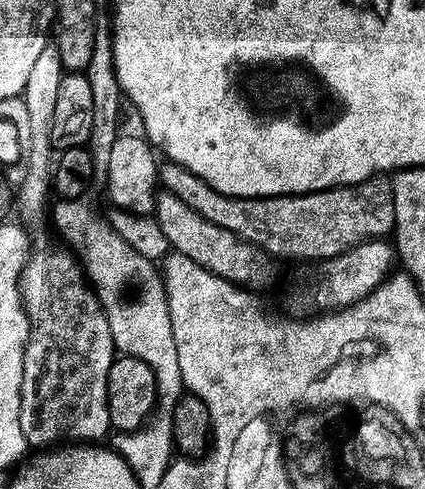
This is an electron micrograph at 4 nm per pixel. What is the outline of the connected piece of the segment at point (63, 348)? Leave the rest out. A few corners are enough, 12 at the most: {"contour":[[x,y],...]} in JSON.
{"contour":[[35,248],[20,391],[27,446],[111,432],[116,350],[69,248]]}

